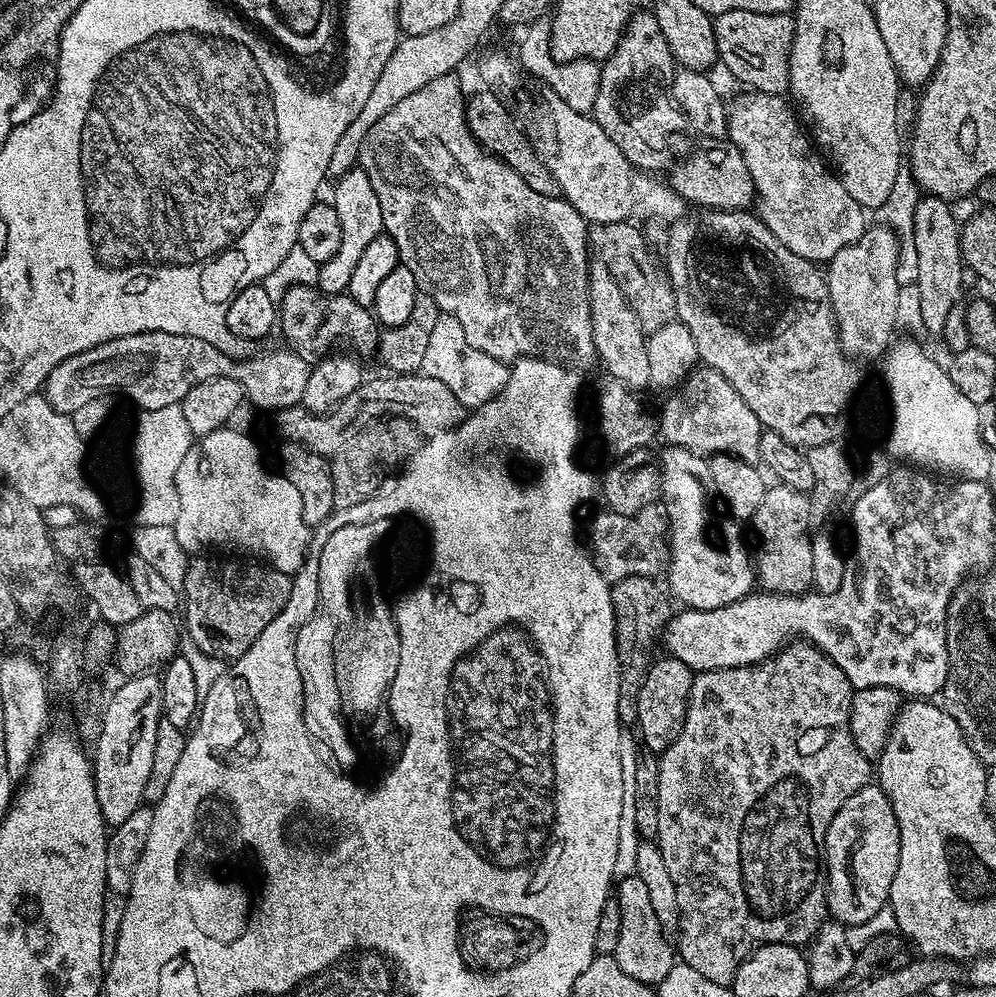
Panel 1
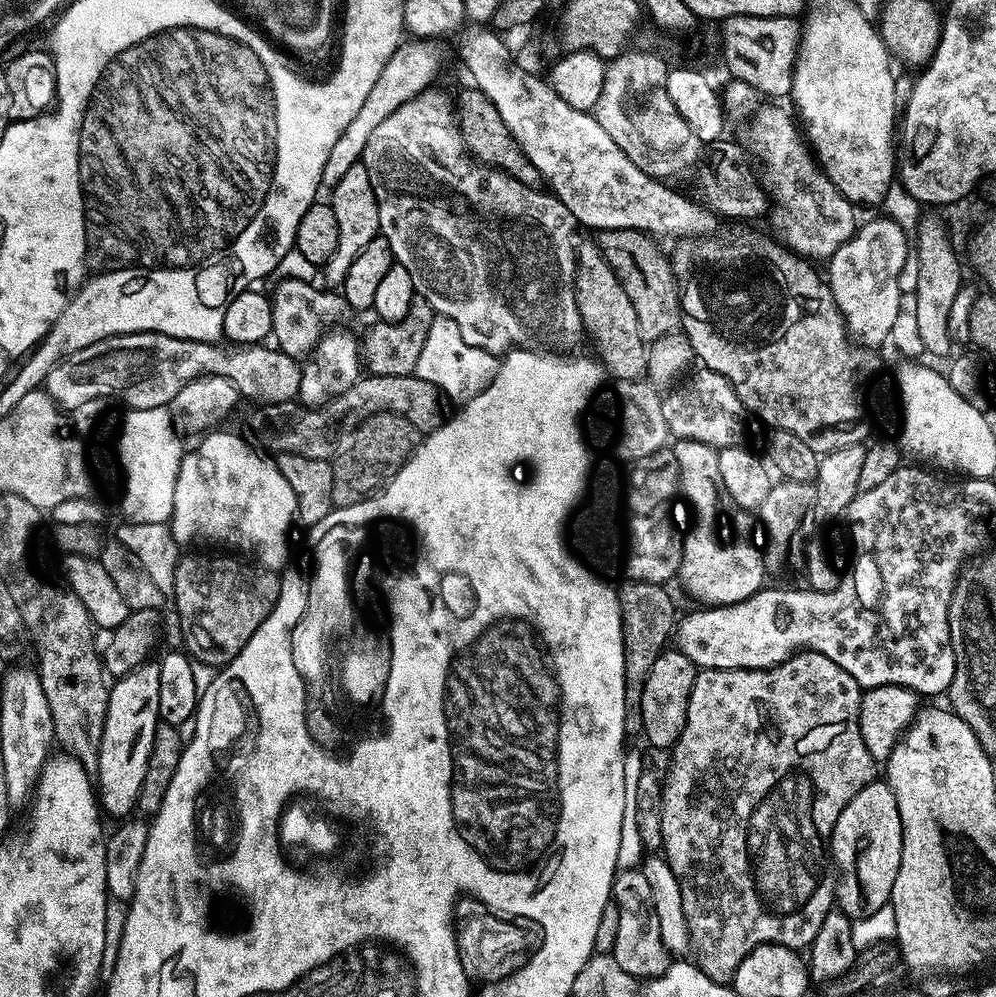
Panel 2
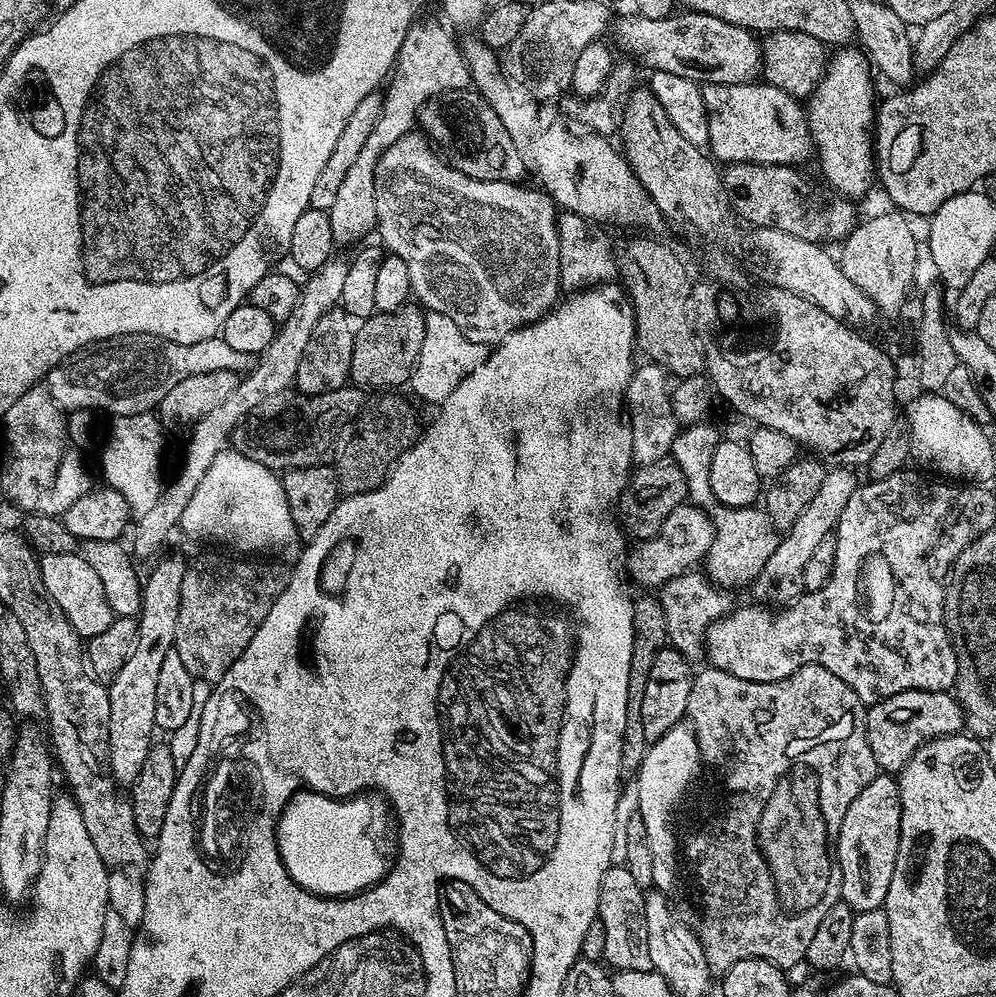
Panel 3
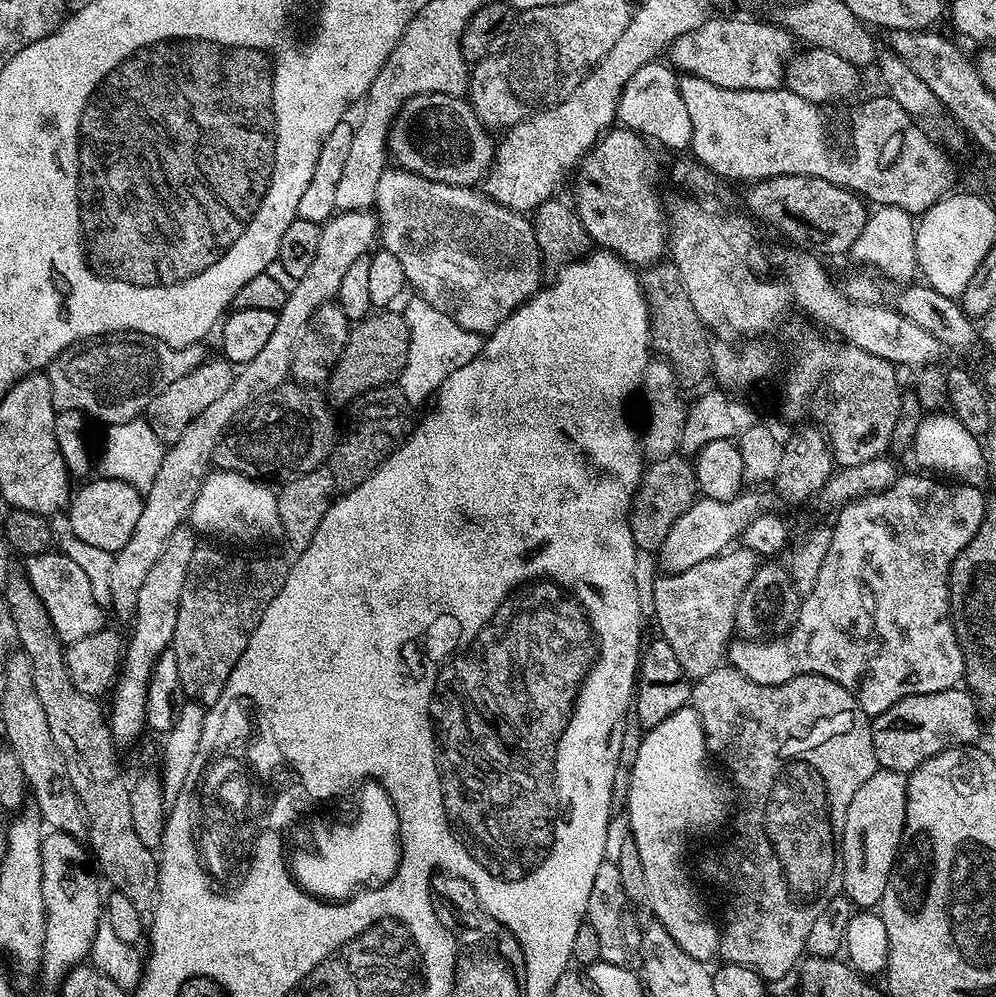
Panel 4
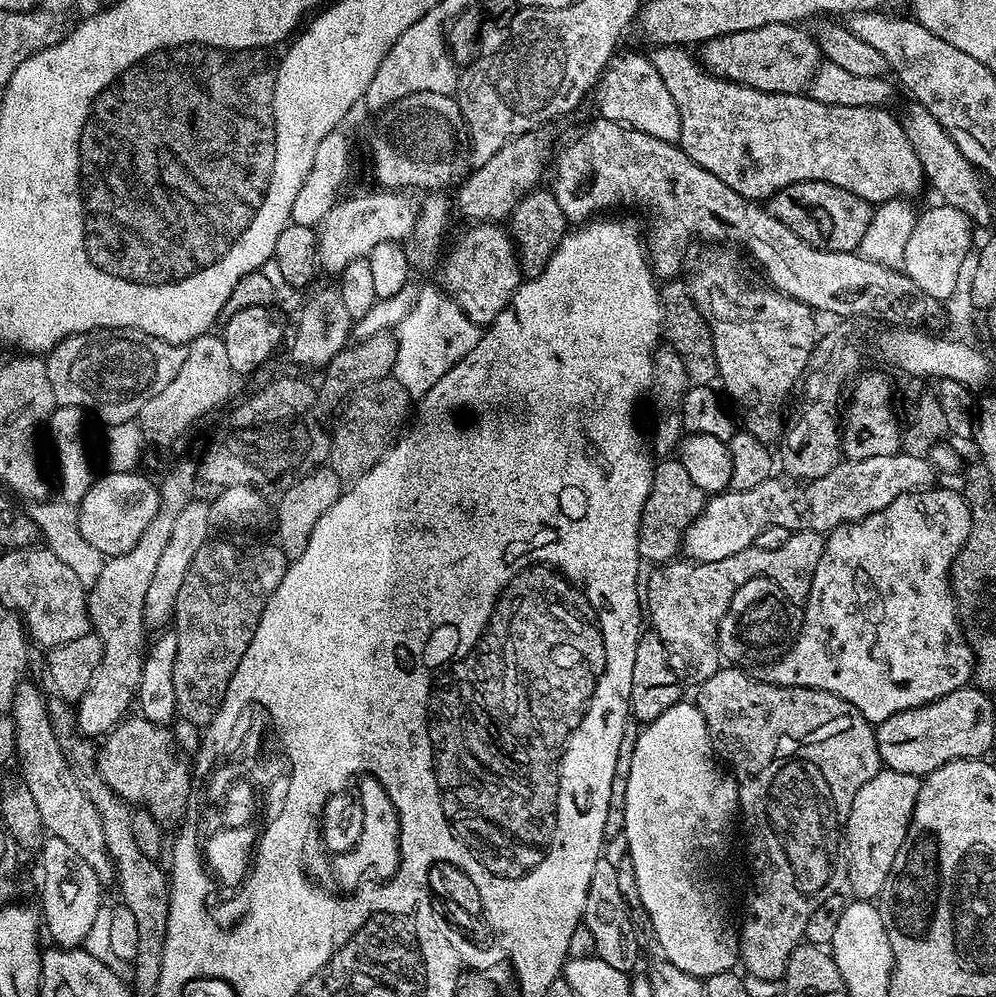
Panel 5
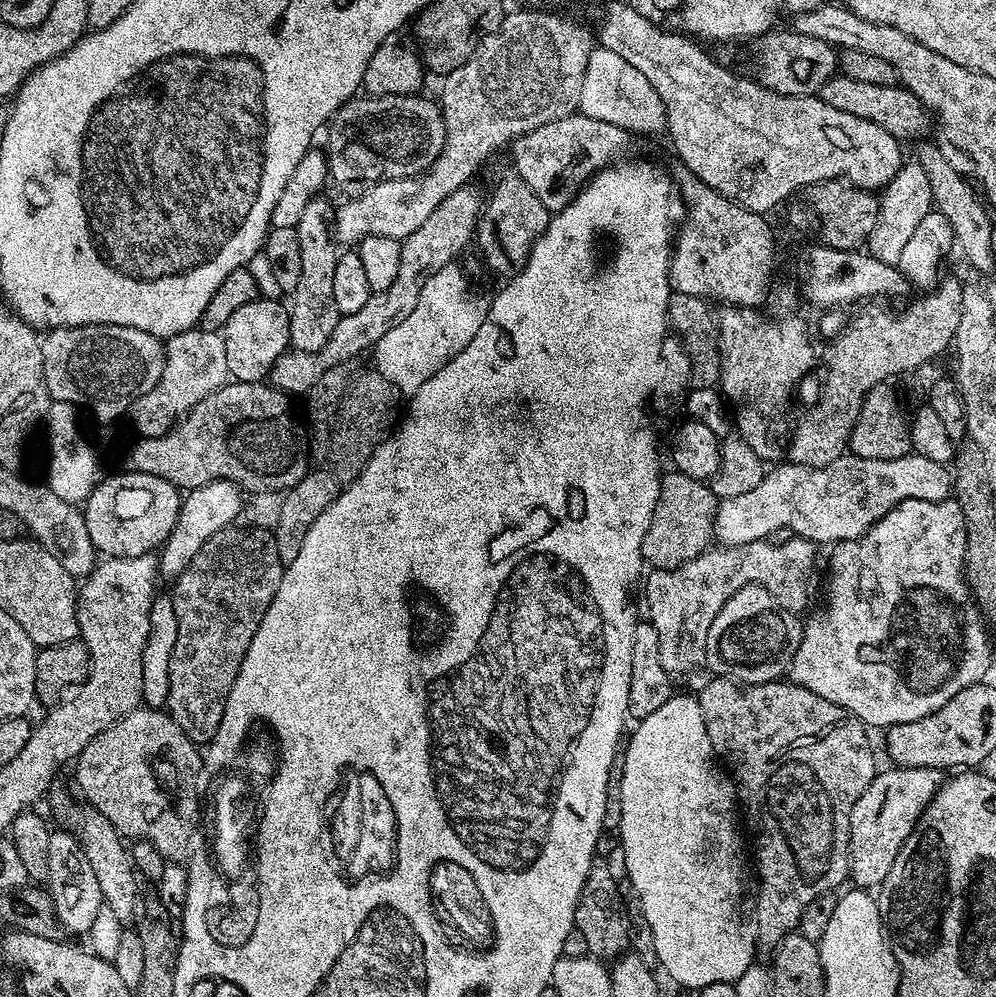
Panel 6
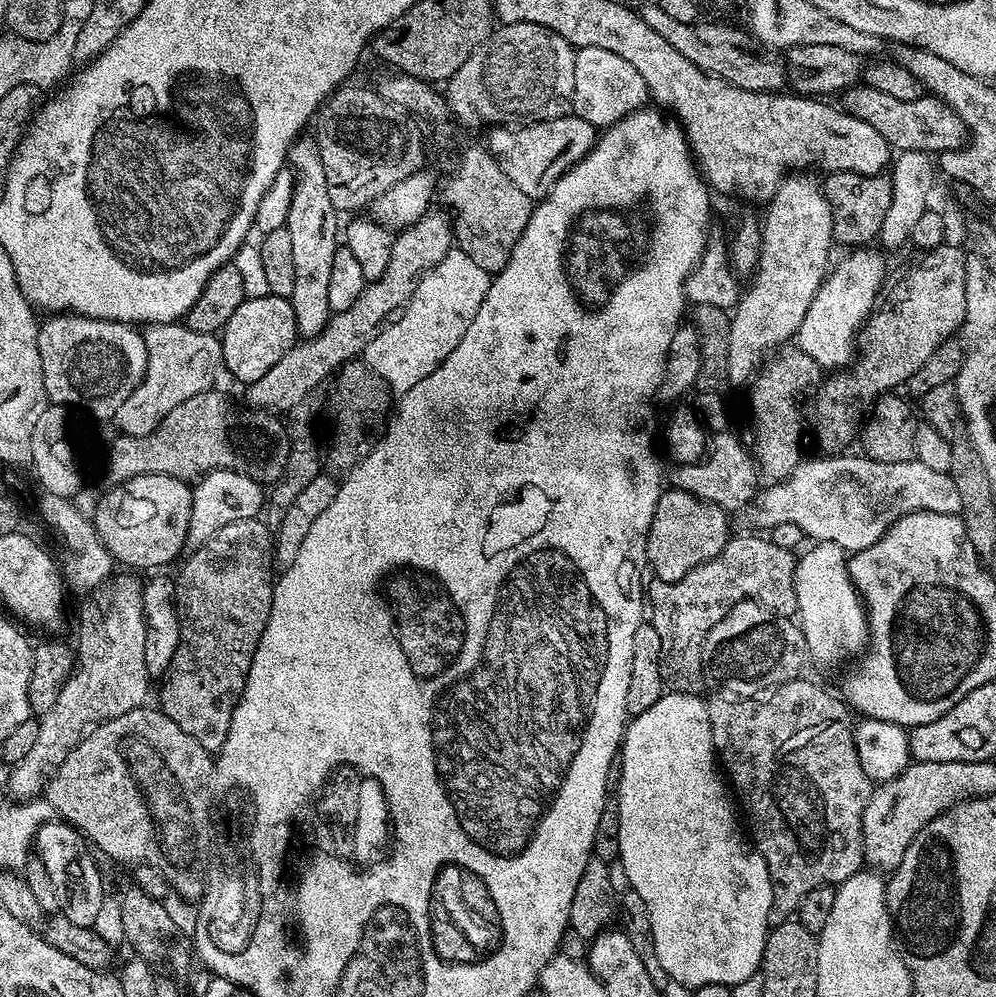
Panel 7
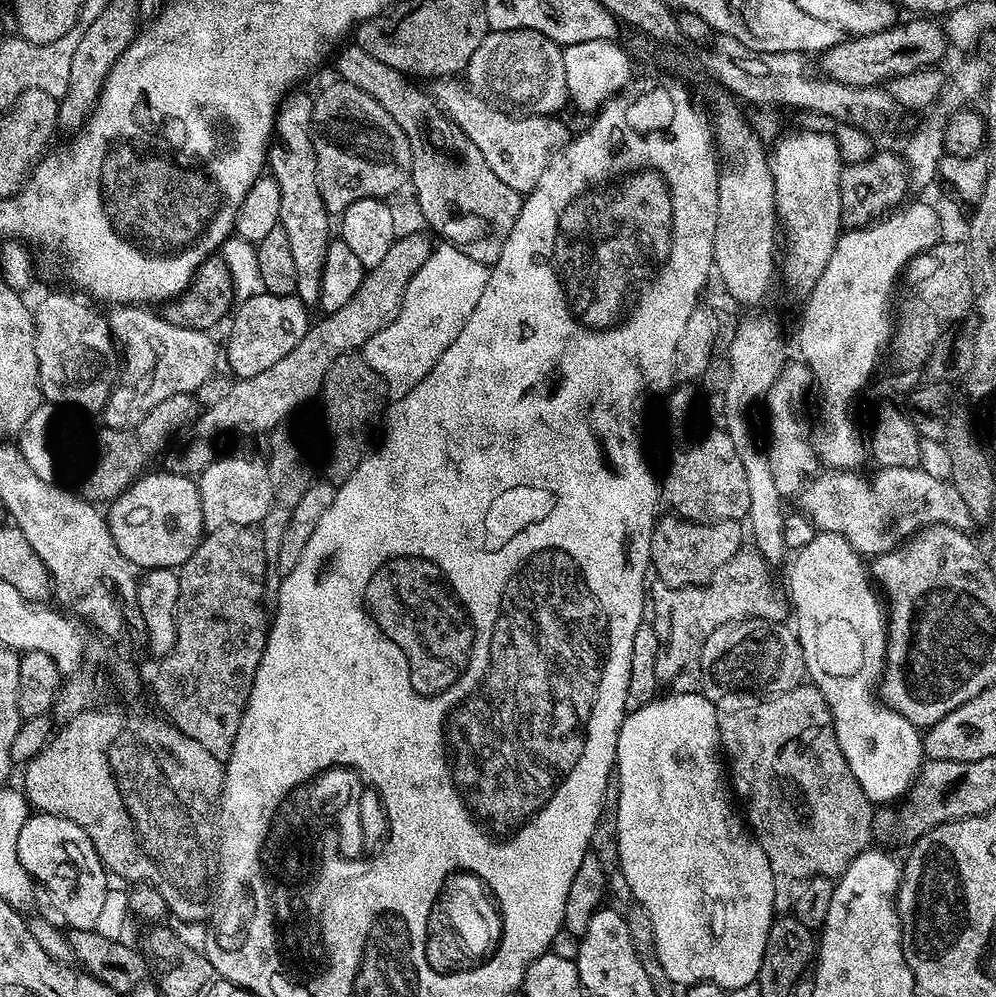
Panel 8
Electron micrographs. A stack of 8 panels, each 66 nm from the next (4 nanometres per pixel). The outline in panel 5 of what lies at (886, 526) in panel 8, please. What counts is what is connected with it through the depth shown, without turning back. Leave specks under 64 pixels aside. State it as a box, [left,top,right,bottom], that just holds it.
[682,450,934,564]

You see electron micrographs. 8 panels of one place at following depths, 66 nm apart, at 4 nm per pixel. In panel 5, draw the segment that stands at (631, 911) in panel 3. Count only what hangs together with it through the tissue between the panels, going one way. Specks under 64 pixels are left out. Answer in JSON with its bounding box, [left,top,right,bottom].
[581,856,642,973]

